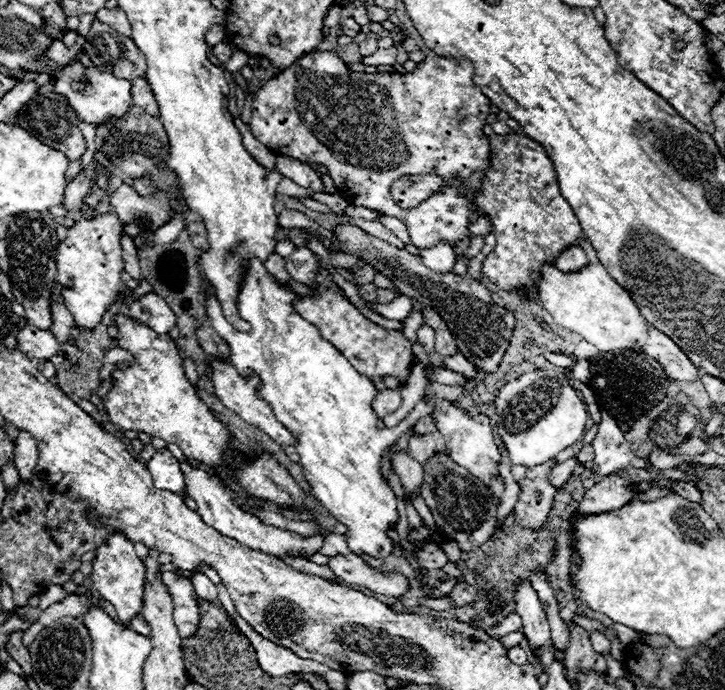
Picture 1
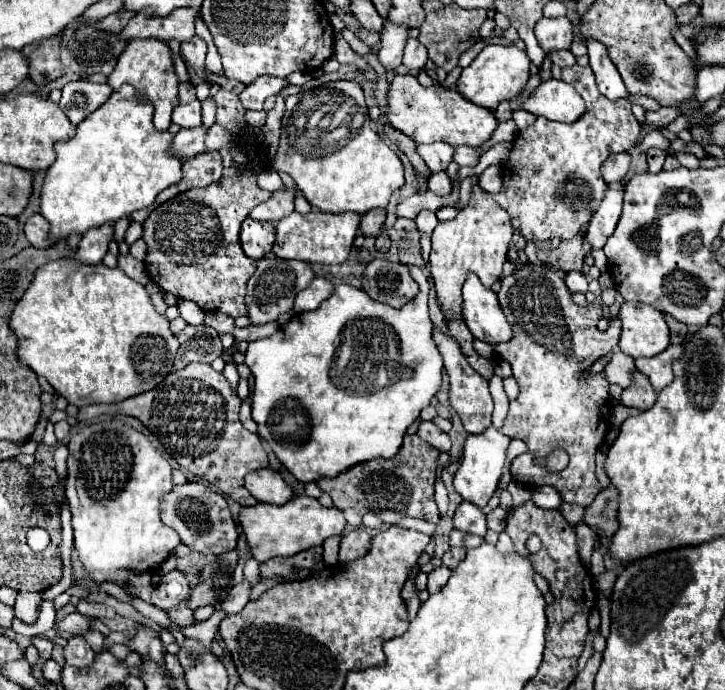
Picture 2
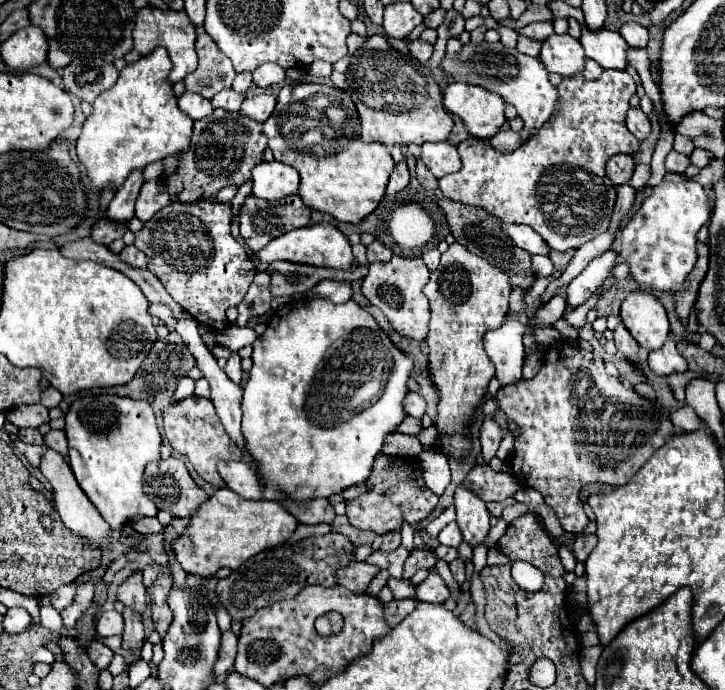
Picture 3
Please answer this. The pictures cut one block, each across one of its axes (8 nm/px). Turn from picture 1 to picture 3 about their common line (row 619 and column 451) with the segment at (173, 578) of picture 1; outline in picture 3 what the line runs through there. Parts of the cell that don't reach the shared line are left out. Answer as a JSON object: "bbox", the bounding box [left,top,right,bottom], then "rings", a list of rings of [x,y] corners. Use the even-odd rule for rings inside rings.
{"bbox":[438,70,638,250],"rings":[[[602,70],[598,80],[586,80],[582,74],[572,78],[562,78],[558,86],[560,106],[558,112],[540,128],[540,132],[528,138],[520,148],[512,154],[500,154],[490,148],[489,139],[466,138],[458,144],[458,152],[462,158],[462,168],[454,174],[438,178],[438,186],[442,194],[450,200],[460,200],[468,206],[484,208],[488,214],[498,216],[504,222],[526,224],[534,228],[550,250],[570,250],[580,248],[580,244],[590,242],[598,234],[606,232],[610,226],[610,216],[616,200],[616,190],[608,180],[604,166],[610,156],[618,152],[636,154],[638,140],[626,128],[626,114],[628,114],[628,100],[636,94],[636,84],[630,74],[624,70]]]}

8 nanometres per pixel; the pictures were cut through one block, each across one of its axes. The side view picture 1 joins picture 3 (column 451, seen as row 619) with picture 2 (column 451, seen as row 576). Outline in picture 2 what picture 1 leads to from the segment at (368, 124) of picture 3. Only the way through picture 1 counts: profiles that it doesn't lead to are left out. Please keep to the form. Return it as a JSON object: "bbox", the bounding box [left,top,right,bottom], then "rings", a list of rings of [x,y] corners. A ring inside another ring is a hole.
{"bbox":[386,74,498,146],"rings":[[[396,74],[388,86],[388,110],[386,122],[400,130],[402,134],[410,136],[416,144],[430,144],[430,142],[448,142],[452,146],[480,146],[490,140],[492,132],[496,130],[498,122],[494,114],[482,106],[468,102],[460,92],[430,86],[424,88],[416,76],[400,76]]]}

